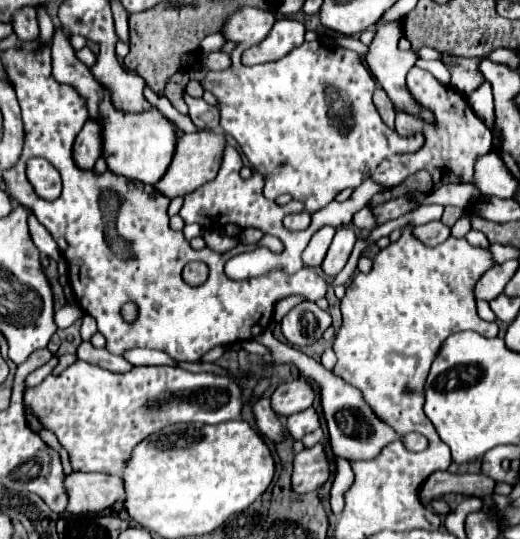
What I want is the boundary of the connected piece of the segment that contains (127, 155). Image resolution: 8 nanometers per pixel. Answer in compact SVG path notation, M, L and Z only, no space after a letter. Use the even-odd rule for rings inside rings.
M55 28L53 40L51 40L51 50L53 50L53 74L57 82L71 84L79 94L87 98L87 104L91 106L91 118L99 118L105 126L103 134L103 156L107 158L107 166L111 172L125 176L125 178L135 178L139 182L147 184L157 184L159 178L167 172L175 146L177 146L177 132L175 124L167 120L157 108L155 110L145 110L139 114L125 112L115 108L111 100L111 92L95 80L91 70L77 60L75 50L69 42L69 36L63 32L63 28Z

